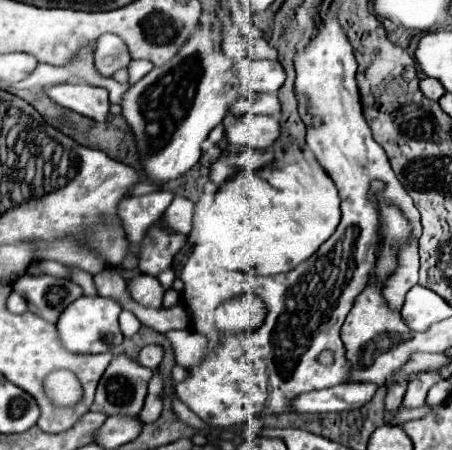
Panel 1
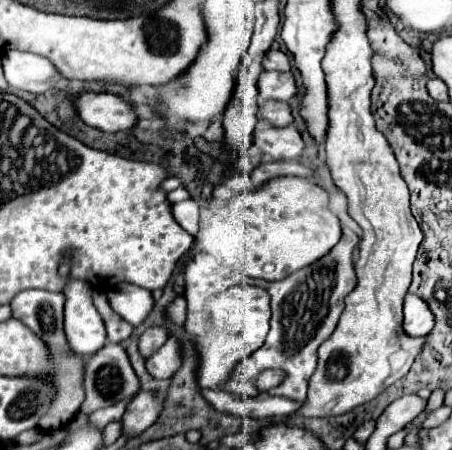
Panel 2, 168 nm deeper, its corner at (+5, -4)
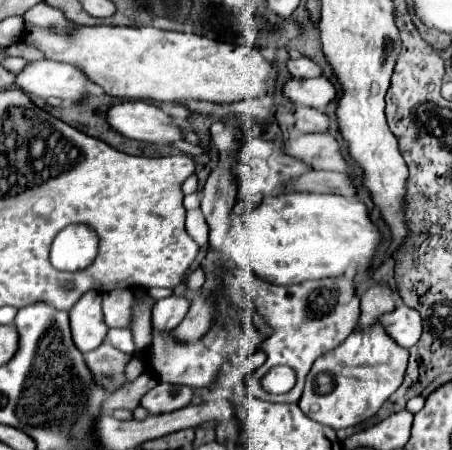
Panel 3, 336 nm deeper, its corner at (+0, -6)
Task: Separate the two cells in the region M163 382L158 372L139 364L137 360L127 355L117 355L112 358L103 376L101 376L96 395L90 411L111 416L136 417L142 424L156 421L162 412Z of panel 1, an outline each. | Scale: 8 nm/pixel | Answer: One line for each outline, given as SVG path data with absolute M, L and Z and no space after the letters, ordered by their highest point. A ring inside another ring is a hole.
M117 355L112 358L103 376L101 376L96 395L91 404L90 411L104 413L111 416L136 417L143 409L148 392L148 385L153 378L154 370L139 364L137 360L130 359L127 355Z
M155 371L148 385L143 409L141 409L137 416L137 420L142 424L152 423L160 416L162 412L162 389L163 382L158 372Z

